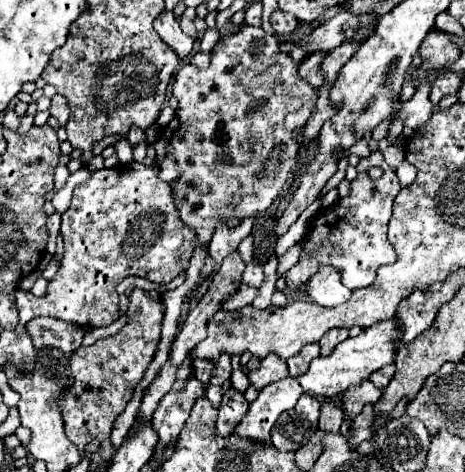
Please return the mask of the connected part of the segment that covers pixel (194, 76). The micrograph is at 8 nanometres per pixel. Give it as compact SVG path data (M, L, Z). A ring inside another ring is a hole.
M245 25L239 33L217 43L207 69L185 65L175 75L171 93L177 97L179 107L169 125L159 129L159 139L149 143L149 147L157 153L159 179L173 189L181 221L195 231L195 255L189 259L185 281L171 293L161 295L165 301L161 341L147 373L114 423L111 442L116 451L135 421L147 385L169 357L169 345L179 331L177 317L187 293L201 279L217 223L227 219L243 221L267 211L295 171L299 143L293 139L293 131L307 123L311 109L315 109L315 95L319 95L319 89L301 79L301 63L279 51L275 35L265 33L261 27Z

